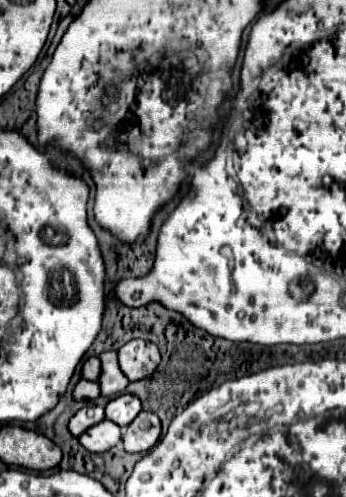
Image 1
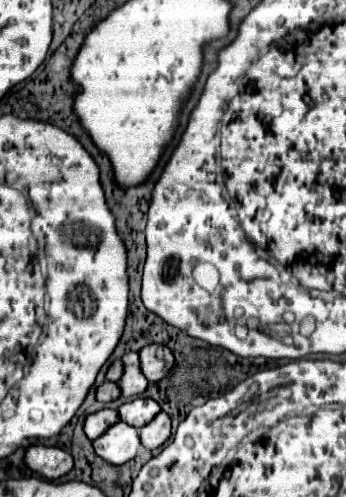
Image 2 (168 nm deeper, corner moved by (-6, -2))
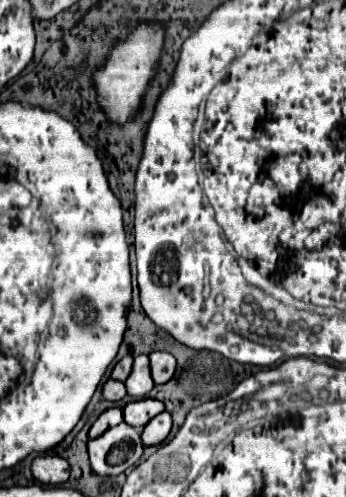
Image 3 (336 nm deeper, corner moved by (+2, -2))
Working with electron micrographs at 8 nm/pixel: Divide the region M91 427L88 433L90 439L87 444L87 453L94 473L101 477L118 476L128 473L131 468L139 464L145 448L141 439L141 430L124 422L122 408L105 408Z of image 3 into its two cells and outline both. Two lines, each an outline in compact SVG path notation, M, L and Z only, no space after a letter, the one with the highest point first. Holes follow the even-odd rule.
M108 407L103 410L103 413L95 419L95 423L91 426L92 428L88 433L90 438L96 438L110 427L115 427L119 423L124 422L124 415L122 408L120 407Z
M123 422L115 427L110 427L110 429L96 438L90 438L87 444L87 453L89 454L89 463L94 473L101 477L118 476L128 473L131 468L139 464L144 448L141 430Z

